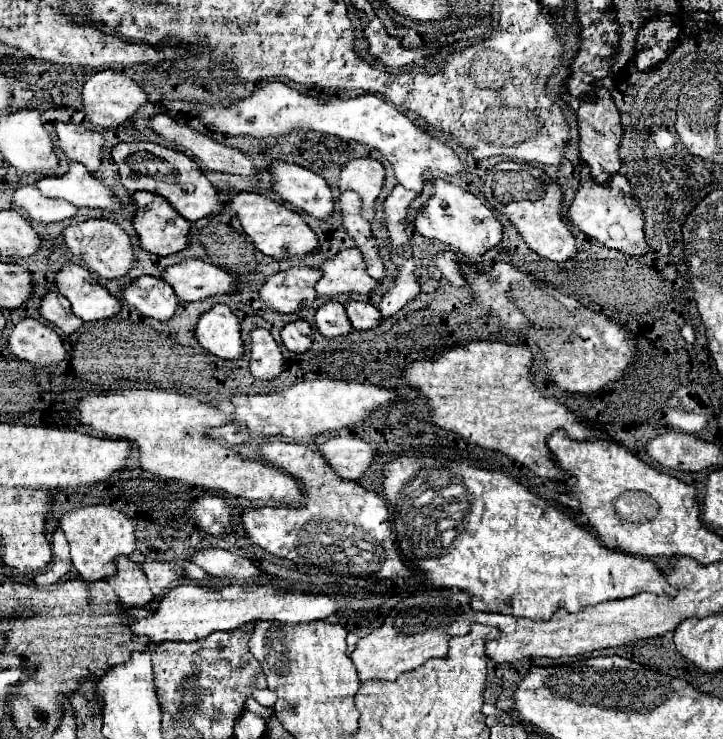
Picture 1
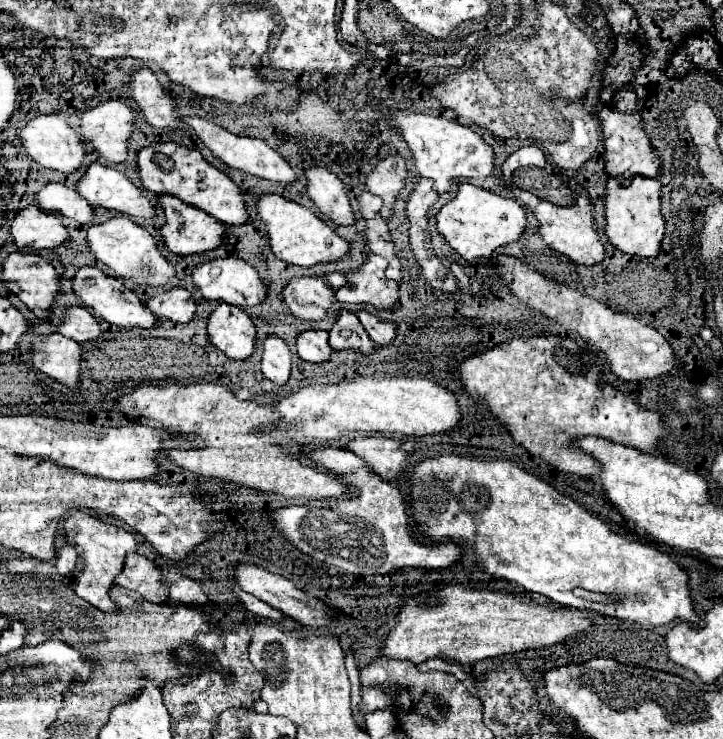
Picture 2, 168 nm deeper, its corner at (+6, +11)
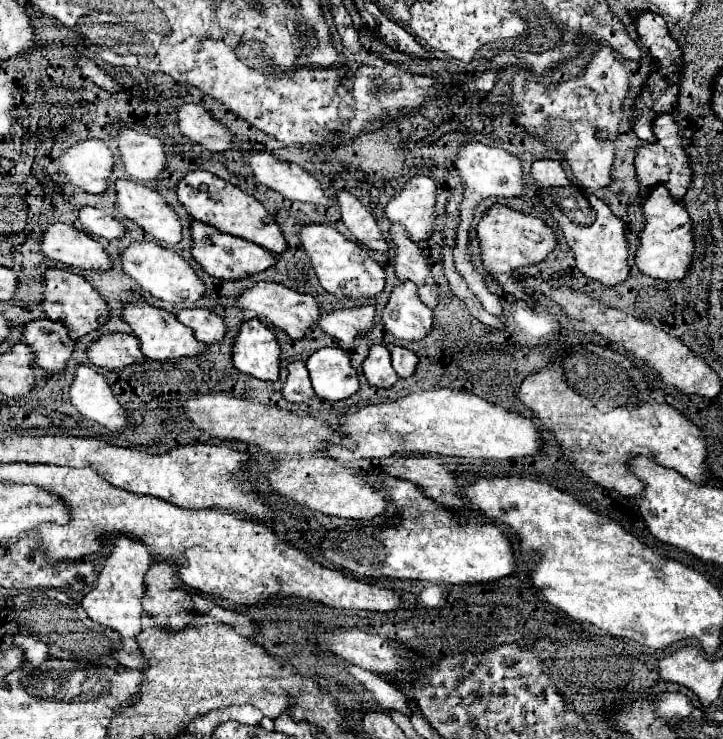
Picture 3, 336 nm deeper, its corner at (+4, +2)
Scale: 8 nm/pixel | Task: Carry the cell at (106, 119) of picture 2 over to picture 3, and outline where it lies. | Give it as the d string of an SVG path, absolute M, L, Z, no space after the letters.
M122 127L116 141L126 171L136 181L154 181L164 175L168 161L166 147L160 139Z

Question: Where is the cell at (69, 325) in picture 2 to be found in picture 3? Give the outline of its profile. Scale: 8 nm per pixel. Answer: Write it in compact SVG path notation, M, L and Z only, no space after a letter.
M104 335L92 343L86 353L92 365L108 371L124 371L126 367L146 363L140 341L134 335Z

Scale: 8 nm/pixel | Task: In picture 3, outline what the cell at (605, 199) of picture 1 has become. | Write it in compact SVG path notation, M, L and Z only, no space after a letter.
M656 187L650 197L642 201L644 215L648 223L640 233L640 249L636 253L636 265L644 275L662 279L662 281L682 281L692 269L692 259L696 253L696 243L692 237L694 223L688 211L668 193L666 187Z

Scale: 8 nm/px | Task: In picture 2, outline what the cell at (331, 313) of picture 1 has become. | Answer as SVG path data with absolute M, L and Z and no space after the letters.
M342 308L330 330L330 346L334 350L360 350L368 354L374 350L376 344L370 340L358 318L346 308Z

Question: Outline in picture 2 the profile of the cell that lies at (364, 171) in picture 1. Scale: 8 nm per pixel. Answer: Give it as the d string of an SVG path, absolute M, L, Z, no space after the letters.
M388 156L384 160L380 160L378 164L372 166L372 170L366 174L366 190L370 190L372 194L380 196L384 206L382 206L382 216L384 218L392 218L394 214L394 200L396 194L400 192L400 188L404 186L408 176L408 168L404 164L402 156Z

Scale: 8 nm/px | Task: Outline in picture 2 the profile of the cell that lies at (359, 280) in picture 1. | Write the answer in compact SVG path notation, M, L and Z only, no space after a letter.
M370 254L356 270L346 272L346 284L336 290L340 302L368 302L376 308L392 308L398 302L398 282L384 276L386 260Z

